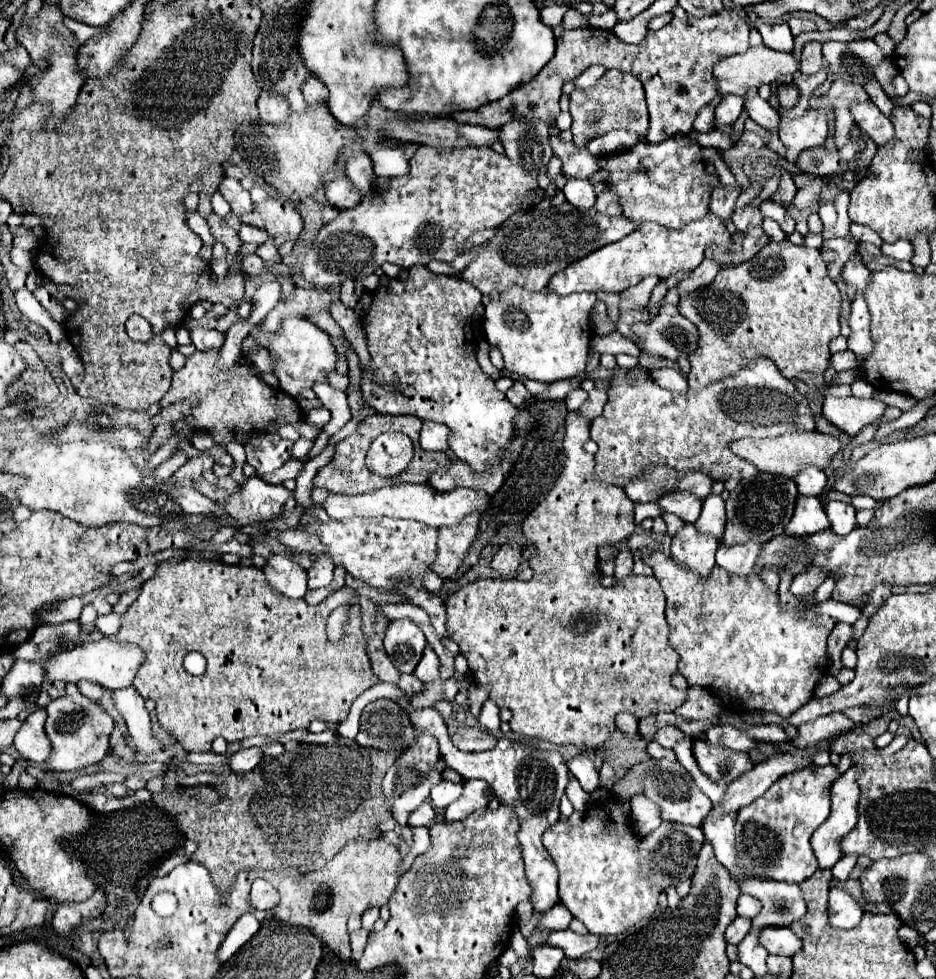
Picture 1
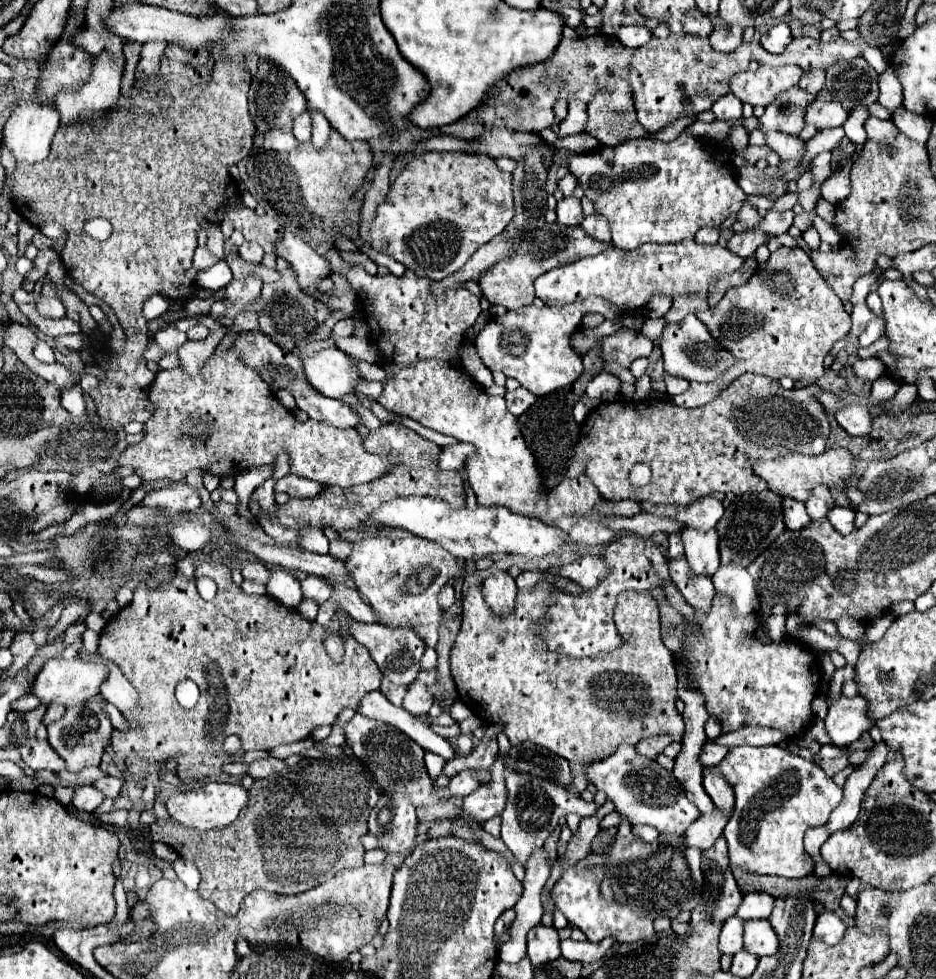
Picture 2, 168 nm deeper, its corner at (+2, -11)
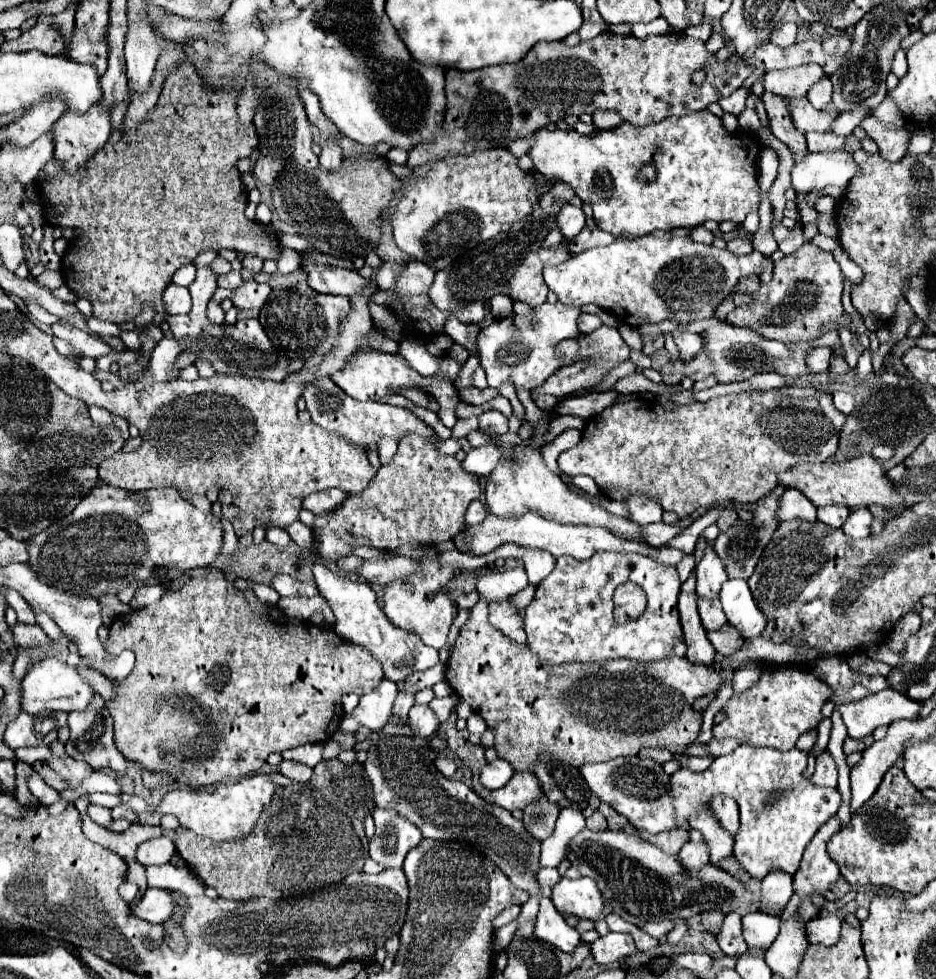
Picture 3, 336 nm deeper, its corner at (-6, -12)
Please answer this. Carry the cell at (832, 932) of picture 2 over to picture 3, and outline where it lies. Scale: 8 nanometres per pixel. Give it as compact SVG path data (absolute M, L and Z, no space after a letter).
M835 914L819 916L807 924L807 940L811 944L833 946L837 944L839 936L841 936L841 918Z

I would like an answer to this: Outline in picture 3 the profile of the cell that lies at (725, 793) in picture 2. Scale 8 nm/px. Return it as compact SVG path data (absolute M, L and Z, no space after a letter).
M715 796L711 800L711 808L717 816L717 820L721 822L721 826L735 834L737 828L739 828L739 808L737 808L737 802L733 798L727 798L727 796Z

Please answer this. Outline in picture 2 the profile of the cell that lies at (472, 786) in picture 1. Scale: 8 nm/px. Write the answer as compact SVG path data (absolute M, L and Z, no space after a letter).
M500 732L497 736L499 745L499 759L493 763L493 779L487 785L481 785L477 791L463 799L463 811L477 821L491 819L505 809L507 803L507 787L505 786L505 759L511 744L505 735Z

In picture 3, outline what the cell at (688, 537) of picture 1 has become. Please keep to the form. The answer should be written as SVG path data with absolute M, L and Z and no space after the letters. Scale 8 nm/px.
M697 596L697 606L699 606L701 622L703 622L703 626L705 626L707 630L719 630L723 624L727 624L719 598L705 600L705 598Z

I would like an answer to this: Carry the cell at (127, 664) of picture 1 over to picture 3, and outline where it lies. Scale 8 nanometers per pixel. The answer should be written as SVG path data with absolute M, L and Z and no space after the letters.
M45 658L37 662L21 682L21 708L29 714L39 714L39 712L67 712L69 714L75 710L85 710L93 694L95 690L91 688L87 678L79 674L77 668L57 658Z

